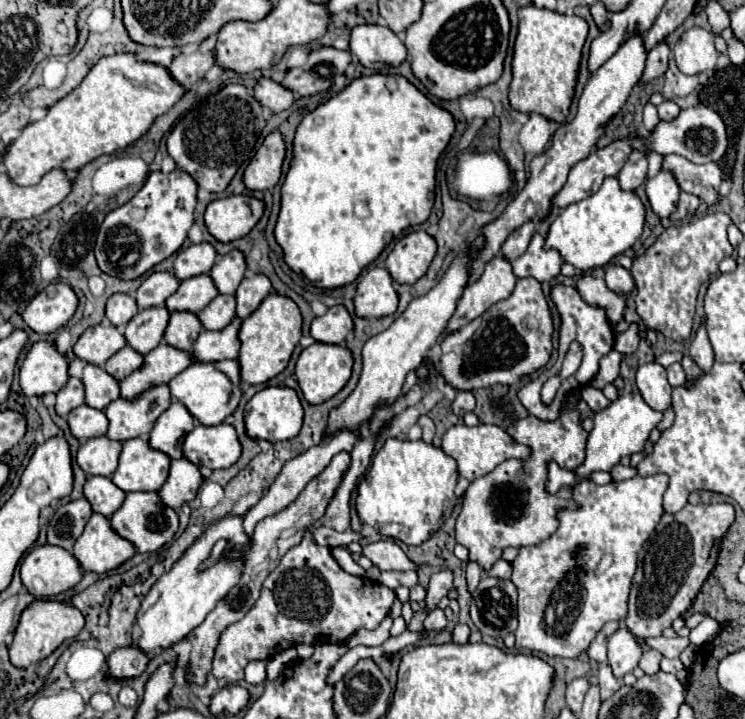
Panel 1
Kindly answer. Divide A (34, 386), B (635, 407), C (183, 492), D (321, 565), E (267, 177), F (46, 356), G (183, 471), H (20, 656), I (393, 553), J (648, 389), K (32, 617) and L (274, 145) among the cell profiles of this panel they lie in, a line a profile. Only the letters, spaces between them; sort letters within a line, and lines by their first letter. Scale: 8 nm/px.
A F
B
C G
D
E L
H K
I
J

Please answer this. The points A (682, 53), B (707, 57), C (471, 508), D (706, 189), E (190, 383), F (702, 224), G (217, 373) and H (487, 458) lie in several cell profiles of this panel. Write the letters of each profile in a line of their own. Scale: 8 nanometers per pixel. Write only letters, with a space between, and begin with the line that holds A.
A B
C
D
E G
F
H

